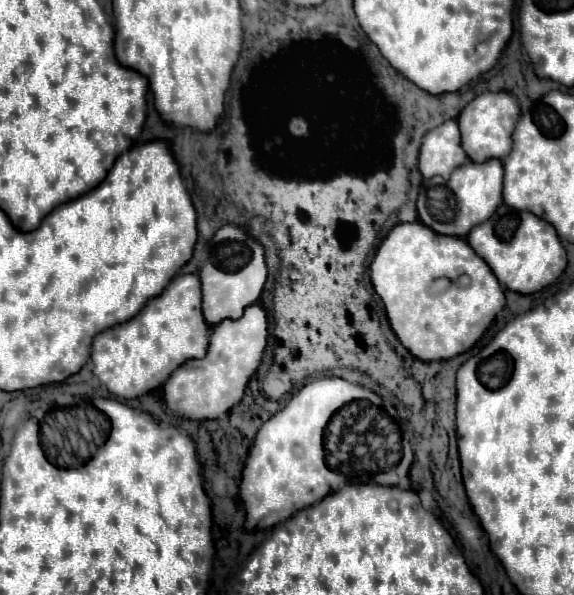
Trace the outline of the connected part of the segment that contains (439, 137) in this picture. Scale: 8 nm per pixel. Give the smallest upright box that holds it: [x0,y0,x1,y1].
[418,120,468,178]

